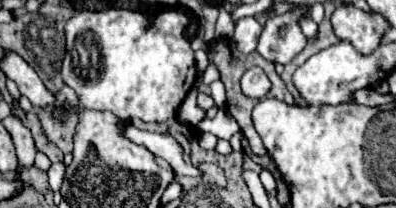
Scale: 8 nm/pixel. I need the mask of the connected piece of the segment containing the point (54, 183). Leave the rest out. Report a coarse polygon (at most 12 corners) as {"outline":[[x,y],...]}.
{"outline":[[53,163],[47,171],[49,185],[59,191],[65,177],[65,163]]}

